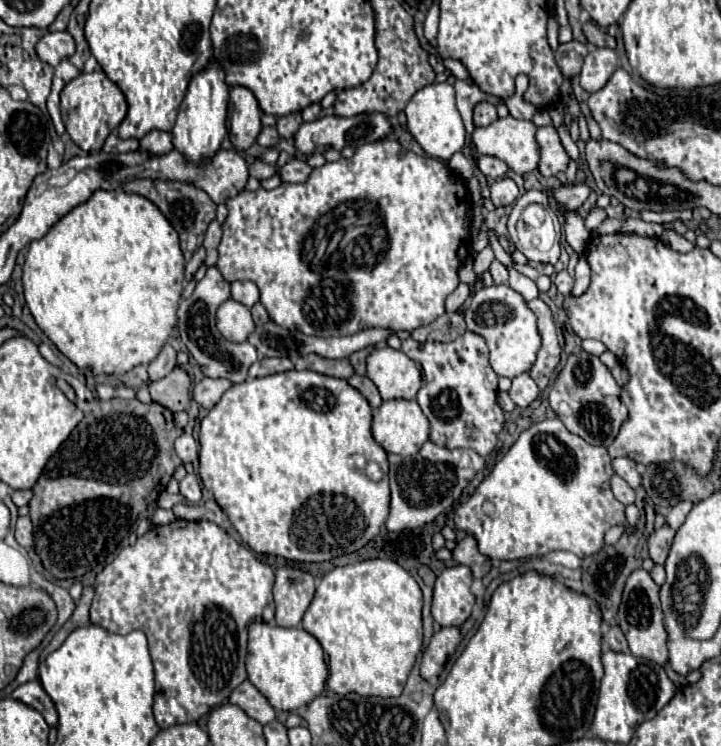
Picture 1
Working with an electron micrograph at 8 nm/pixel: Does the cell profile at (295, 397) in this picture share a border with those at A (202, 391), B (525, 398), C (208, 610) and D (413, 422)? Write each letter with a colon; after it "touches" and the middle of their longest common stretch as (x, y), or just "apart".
A: touches (218, 399)
B: apart
C: touches (250, 548)
D: touches (374, 437)

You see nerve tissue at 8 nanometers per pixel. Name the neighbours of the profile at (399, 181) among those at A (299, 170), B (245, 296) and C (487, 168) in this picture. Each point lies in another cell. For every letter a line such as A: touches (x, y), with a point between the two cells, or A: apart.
A: touches (300, 182)
B: touches (252, 282)
C: apart

